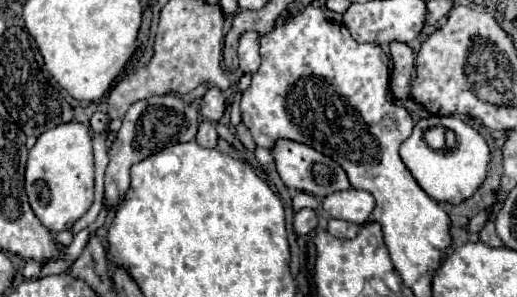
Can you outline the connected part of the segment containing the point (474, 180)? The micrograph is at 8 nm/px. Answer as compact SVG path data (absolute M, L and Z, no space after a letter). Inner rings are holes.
M433 115L417 121L413 135L401 145L401 159L431 199L457 205L473 197L475 191L483 185L489 171L491 149L487 141L463 119L455 115ZM435 135L439 135L437 141Z

